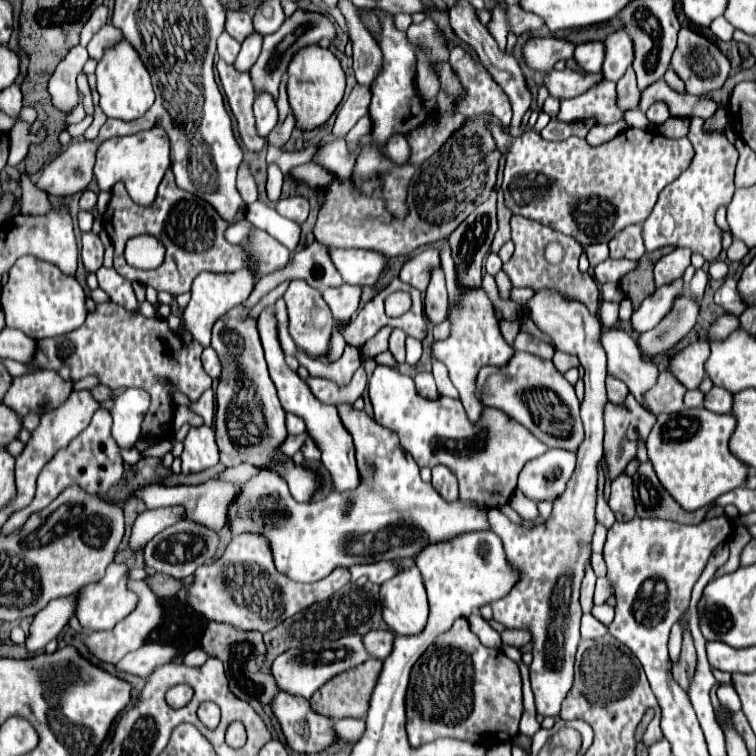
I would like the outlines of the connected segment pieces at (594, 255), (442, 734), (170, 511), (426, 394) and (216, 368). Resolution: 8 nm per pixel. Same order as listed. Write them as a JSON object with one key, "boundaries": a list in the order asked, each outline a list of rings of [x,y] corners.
{"boundaries":[[[[607,244],[587,246],[587,258],[589,258],[589,262],[591,262],[593,268],[595,268],[599,262],[607,260],[607,258],[609,258],[609,248],[607,248]]],[[[465,618],[441,634],[417,660],[407,690],[407,736],[413,748],[437,738],[455,738],[481,746],[517,736],[523,714],[519,666],[499,648],[487,648],[469,630]]],[[[169,506],[169,508],[155,508],[139,514],[139,518],[133,524],[133,534],[129,540],[131,550],[139,550],[145,546],[155,534],[163,532],[167,526],[173,526],[175,522],[185,518],[183,506]]],[[[419,372],[414,377],[418,393],[426,399],[434,400],[439,397],[436,382],[431,372]]],[[[205,348],[205,350],[203,350],[201,362],[203,362],[205,372],[207,372],[211,378],[219,378],[219,374],[221,374],[221,362],[219,362],[219,358],[217,358],[217,354],[215,354],[213,348]]]]}

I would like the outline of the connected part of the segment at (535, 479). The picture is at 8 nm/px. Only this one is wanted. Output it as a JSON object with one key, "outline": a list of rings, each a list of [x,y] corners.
{"outline":[[[547,450],[543,456],[529,460],[519,474],[517,488],[531,500],[555,500],[571,478],[576,454],[565,450]]]}

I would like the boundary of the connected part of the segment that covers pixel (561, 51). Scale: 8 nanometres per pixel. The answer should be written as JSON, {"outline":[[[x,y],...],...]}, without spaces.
{"outline":[[[537,38],[529,40],[523,48],[529,68],[551,70],[557,60],[569,60],[575,52],[575,44],[559,38]]]}

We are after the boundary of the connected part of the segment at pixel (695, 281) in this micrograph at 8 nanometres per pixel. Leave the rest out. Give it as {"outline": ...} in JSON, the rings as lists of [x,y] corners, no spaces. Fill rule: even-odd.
{"outline":[[[697,269],[695,272],[695,276],[692,278],[690,282],[690,296],[691,298],[700,303],[703,295],[704,290],[708,283],[708,273],[705,272],[703,269]]]}

